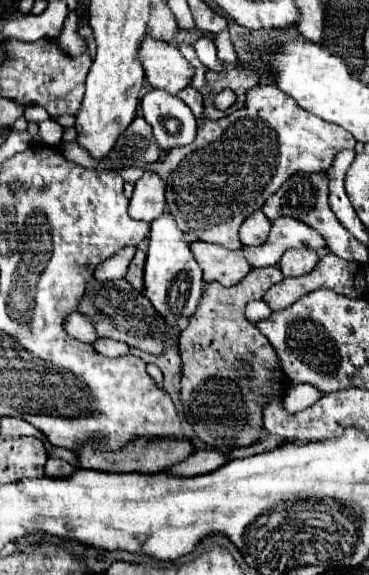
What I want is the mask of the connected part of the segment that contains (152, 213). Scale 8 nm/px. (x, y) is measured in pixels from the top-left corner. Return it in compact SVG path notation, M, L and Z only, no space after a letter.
M143 173L135 183L135 191L129 203L129 215L133 219L153 221L165 211L165 181L157 173Z

